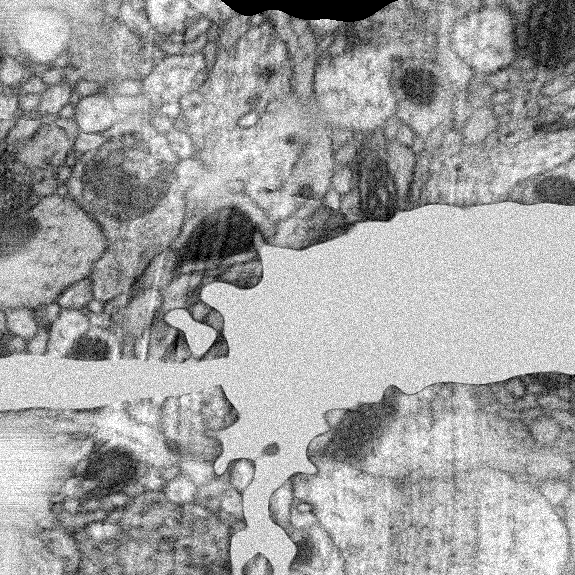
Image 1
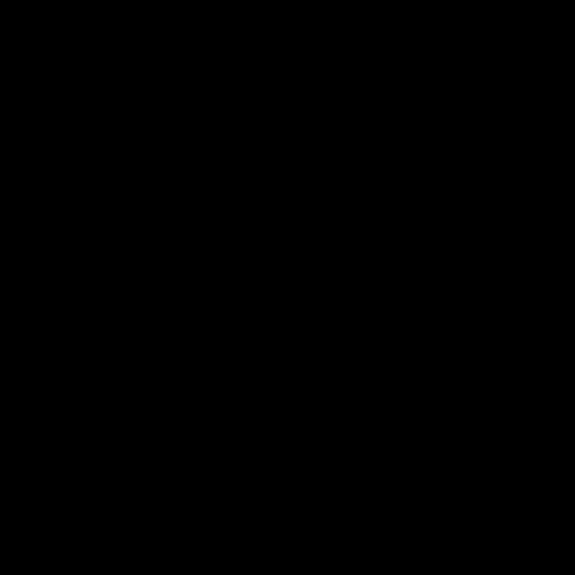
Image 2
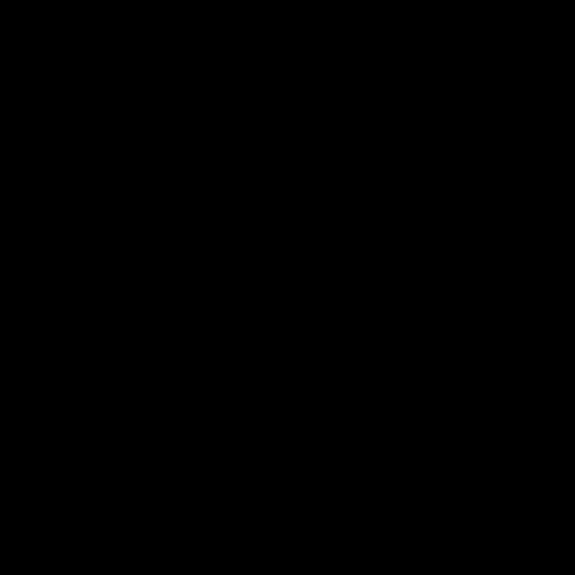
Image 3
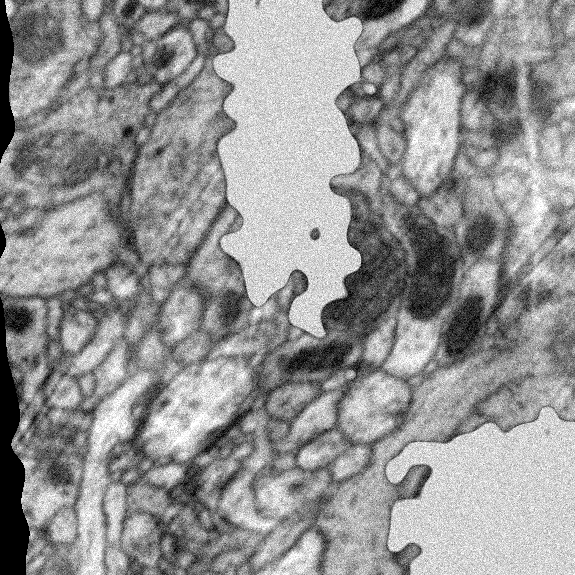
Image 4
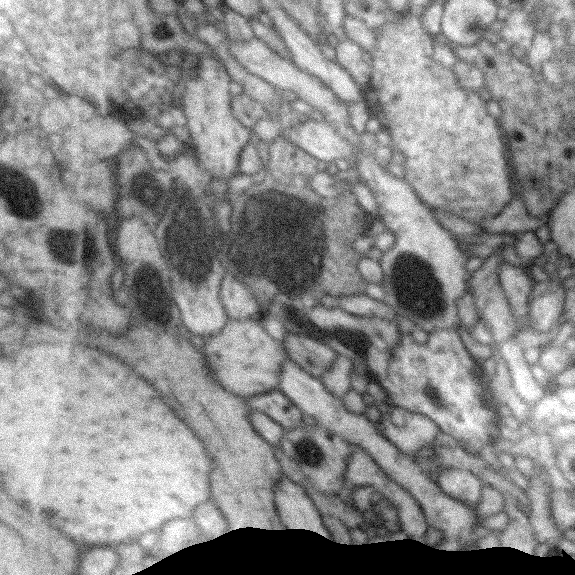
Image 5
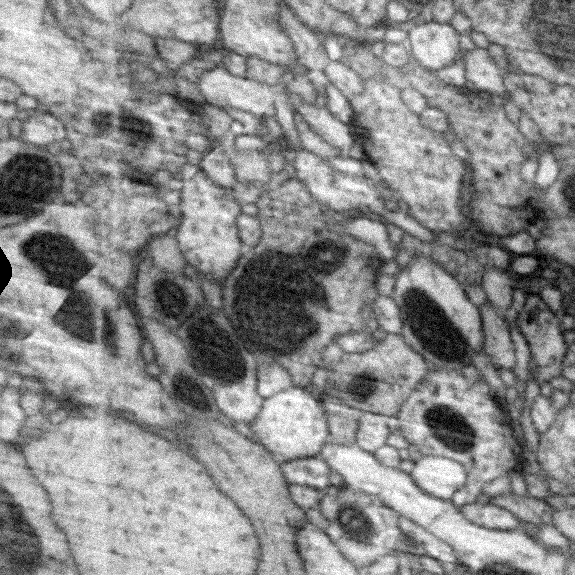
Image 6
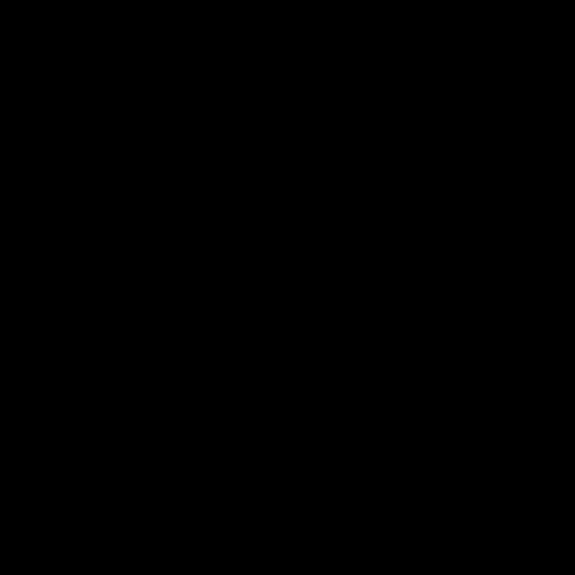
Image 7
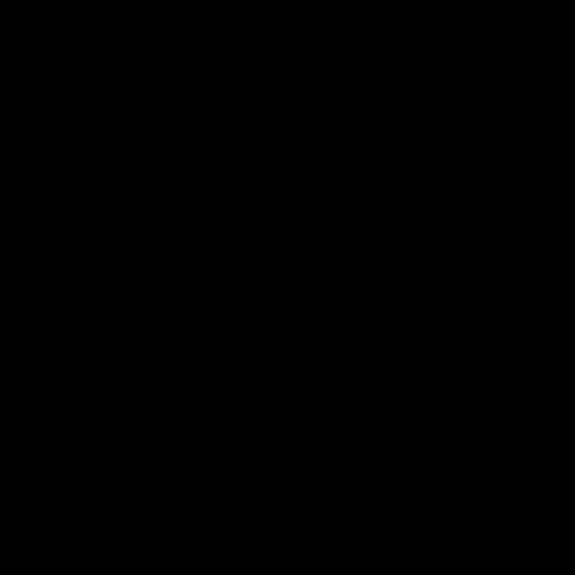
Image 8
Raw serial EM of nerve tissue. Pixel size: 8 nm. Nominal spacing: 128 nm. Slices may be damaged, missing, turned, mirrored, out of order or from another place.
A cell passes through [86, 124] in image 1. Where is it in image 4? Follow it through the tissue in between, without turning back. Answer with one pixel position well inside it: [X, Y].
[167, 58]

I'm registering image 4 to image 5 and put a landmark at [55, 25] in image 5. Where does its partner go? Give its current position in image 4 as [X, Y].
[566, 36]

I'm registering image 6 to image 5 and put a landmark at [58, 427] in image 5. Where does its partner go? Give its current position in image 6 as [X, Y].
[110, 505]

